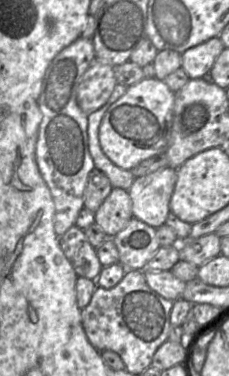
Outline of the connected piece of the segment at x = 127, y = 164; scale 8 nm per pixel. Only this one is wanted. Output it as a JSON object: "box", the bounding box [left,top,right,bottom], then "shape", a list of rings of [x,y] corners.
{"box":[99,78,175,170],"shape":[[[143,78],[128,87],[126,93],[109,107],[102,118],[99,141],[104,154],[118,167],[130,170],[145,159],[166,153],[172,131],[174,102],[175,92],[157,78]]]}

